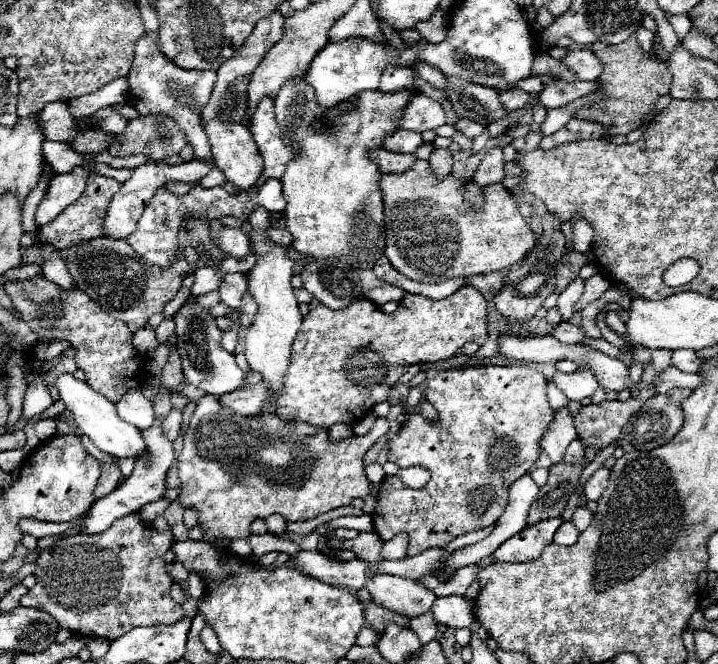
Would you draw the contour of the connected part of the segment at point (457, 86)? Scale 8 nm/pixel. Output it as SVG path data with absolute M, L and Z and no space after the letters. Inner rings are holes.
M448 77L448 85L452 87L450 103L458 115L468 115L484 127L506 116L506 109L498 101L498 91L462 81L460 77Z

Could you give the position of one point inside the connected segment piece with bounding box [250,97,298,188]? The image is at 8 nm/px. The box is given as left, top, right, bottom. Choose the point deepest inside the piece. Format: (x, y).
(276, 151)

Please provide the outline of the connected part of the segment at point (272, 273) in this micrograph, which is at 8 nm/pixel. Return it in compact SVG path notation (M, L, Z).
M252 229L250 231L252 239L252 251L256 255L256 265L248 273L248 293L256 299L258 303L258 313L254 317L254 323L248 327L246 335L246 359L252 367L254 373L262 375L264 385L268 385L268 399L266 405L262 407L256 417L264 417L268 413L274 413L276 409L276 397L282 391L282 381L286 375L286 369L290 365L290 353L292 353L292 343L294 337L298 335L302 315L298 309L298 301L294 297L294 289L290 285L292 273L294 273L294 259L290 259L290 247L278 245L270 239L268 229Z

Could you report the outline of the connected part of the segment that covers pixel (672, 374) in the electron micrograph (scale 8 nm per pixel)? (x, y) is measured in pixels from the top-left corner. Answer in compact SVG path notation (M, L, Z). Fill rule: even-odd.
M676 367L664 369L662 375L654 377L654 393L662 395L674 387L688 387L688 389L696 389L702 383L702 379L696 373L682 373Z

